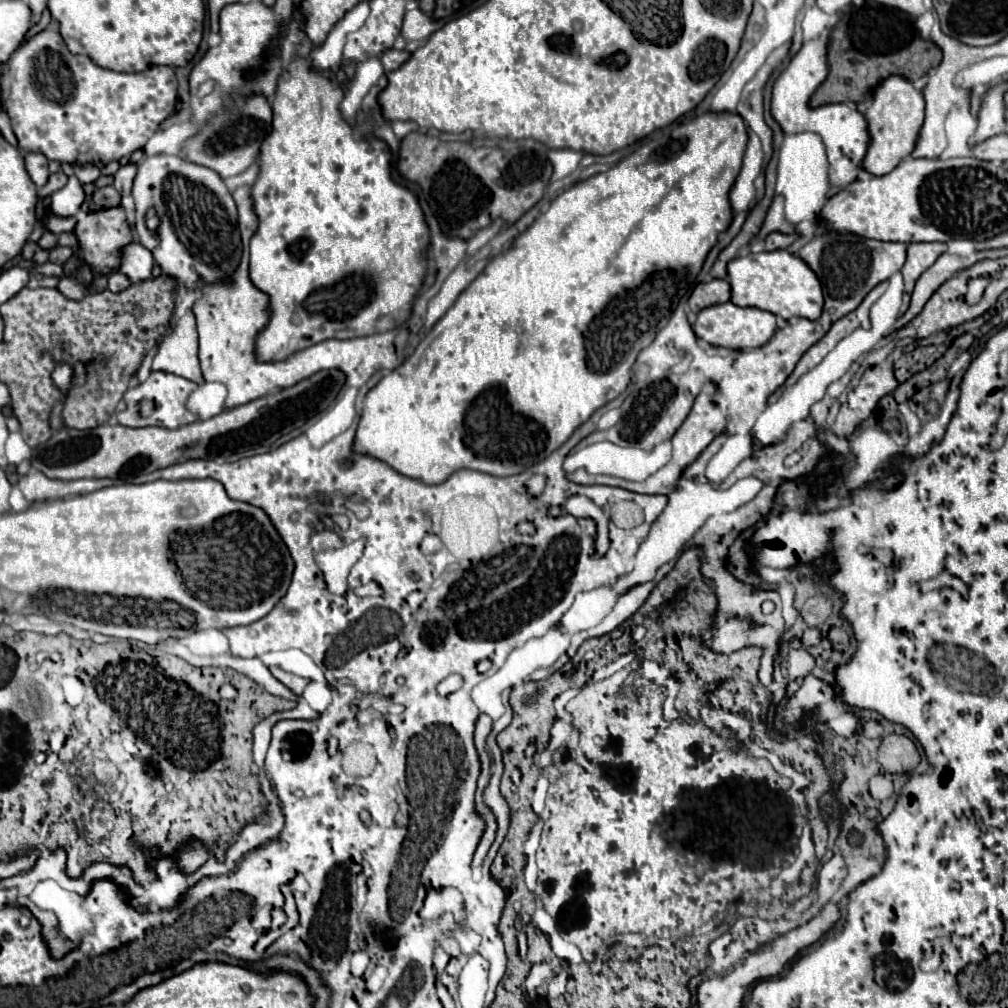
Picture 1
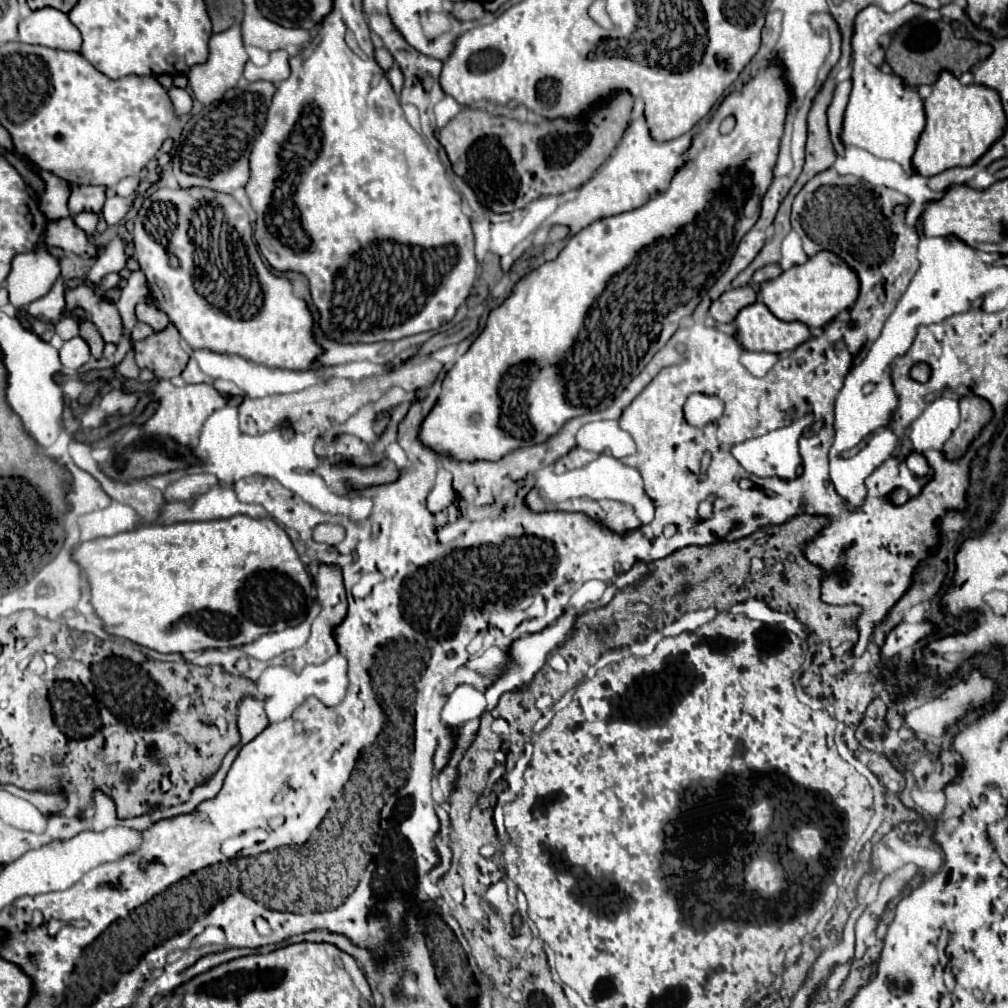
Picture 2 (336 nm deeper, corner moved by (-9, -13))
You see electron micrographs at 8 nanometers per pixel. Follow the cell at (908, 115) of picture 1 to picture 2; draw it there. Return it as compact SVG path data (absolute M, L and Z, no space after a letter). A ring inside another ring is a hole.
M941 72L933 88L920 86L918 93L925 99L925 128L917 140L911 166L923 176L935 176L953 166L971 166L1003 134L1005 112L997 92L987 86L963 86L951 72Z

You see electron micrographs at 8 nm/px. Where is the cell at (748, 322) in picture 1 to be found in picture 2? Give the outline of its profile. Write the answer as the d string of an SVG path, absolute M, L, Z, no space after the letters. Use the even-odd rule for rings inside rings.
M753 302L745 306L737 318L737 340L745 350L755 352L773 352L783 354L795 350L803 344L811 332L801 322L783 322L771 314L771 310L763 302Z

